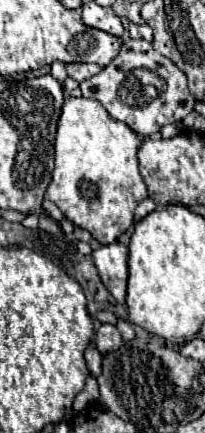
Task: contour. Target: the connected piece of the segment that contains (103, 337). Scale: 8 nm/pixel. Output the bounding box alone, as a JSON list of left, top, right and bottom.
[95,324,123,354]

